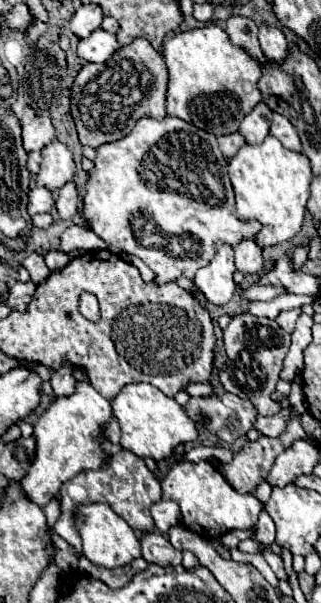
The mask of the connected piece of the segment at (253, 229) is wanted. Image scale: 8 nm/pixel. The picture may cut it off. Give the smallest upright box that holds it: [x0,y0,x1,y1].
[83,117,261,285]

